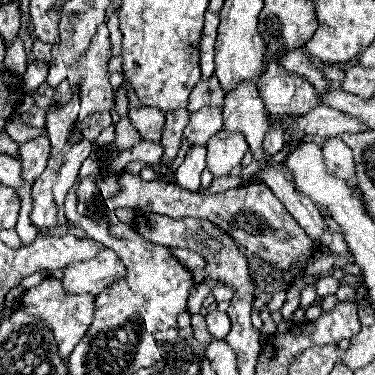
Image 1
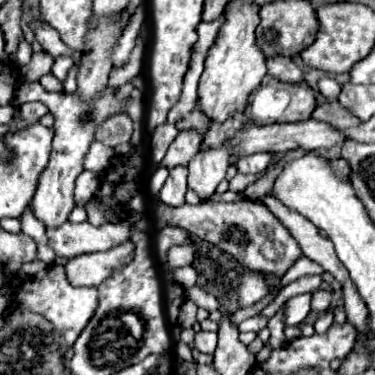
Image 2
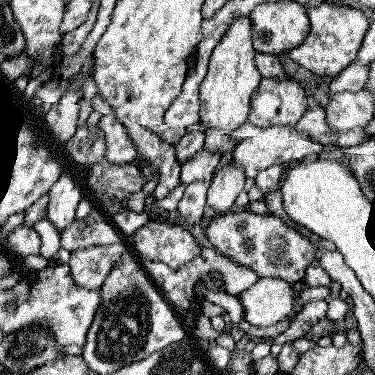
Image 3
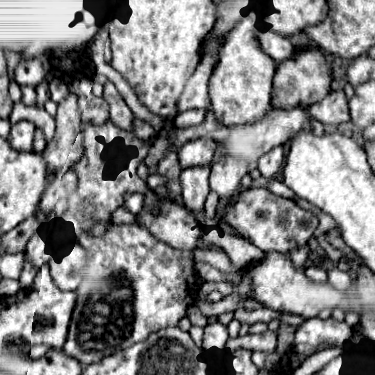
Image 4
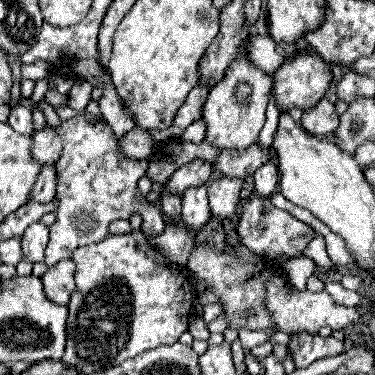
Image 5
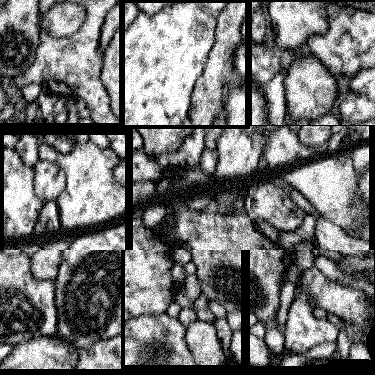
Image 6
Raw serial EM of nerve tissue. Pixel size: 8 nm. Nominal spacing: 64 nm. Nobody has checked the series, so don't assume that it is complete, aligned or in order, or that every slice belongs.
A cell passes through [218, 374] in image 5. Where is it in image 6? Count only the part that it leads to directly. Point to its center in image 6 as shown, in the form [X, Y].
[202, 341]

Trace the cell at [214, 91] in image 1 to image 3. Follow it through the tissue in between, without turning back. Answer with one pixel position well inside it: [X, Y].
[217, 141]

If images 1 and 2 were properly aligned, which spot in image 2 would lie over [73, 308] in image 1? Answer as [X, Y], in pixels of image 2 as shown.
[79, 295]

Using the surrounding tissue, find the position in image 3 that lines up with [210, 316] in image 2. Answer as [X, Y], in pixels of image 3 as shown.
[223, 329]

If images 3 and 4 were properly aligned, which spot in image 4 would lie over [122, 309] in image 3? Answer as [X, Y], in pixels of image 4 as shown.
[106, 301]

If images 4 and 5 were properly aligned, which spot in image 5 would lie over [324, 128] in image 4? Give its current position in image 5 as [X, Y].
[317, 140]

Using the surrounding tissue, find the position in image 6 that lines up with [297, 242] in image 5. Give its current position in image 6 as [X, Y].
[287, 223]

